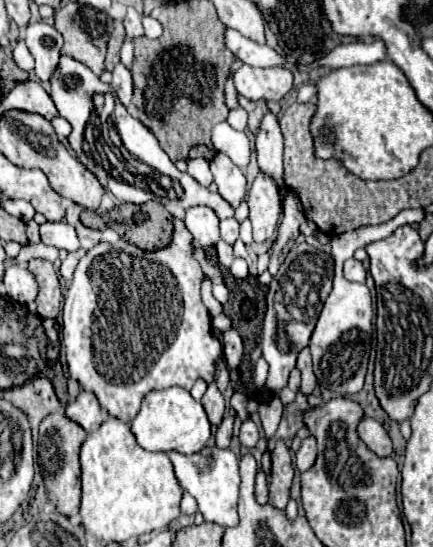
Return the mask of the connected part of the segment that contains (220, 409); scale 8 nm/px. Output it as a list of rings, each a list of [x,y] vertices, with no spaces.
[[[217,368],[214,375],[214,381],[208,385],[208,391],[204,393],[202,397],[202,405],[204,405],[204,411],[208,413],[208,419],[212,425],[220,425],[222,421],[222,415],[224,415],[224,397],[222,393],[218,391],[216,380],[218,377],[219,369]]]

